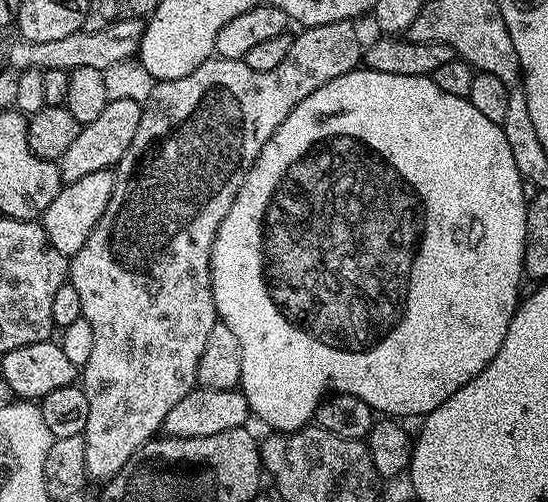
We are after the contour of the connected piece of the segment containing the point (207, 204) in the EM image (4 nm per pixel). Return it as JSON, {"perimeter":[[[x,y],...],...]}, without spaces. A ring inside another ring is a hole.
{"perimeter":[[[338,20],[312,28],[304,27],[300,31],[303,33],[292,39],[289,54],[285,54],[281,66],[273,70],[253,70],[253,66],[249,66],[244,60],[206,60],[201,66],[197,66],[197,70],[193,70],[193,74],[185,74],[185,78],[158,81],[151,96],[143,104],[141,126],[137,128],[137,135],[129,150],[117,165],[113,198],[109,198],[109,206],[105,214],[101,214],[101,222],[97,222],[97,226],[89,234],[85,246],[81,246],[81,250],[77,250],[77,254],[69,260],[69,283],[77,288],[78,297],[81,298],[82,319],[93,326],[93,354],[81,368],[81,387],[85,390],[85,398],[89,398],[89,422],[85,422],[82,434],[85,440],[85,470],[92,481],[112,480],[125,466],[125,462],[129,462],[129,458],[133,458],[133,454],[137,454],[137,450],[141,450],[141,446],[162,429],[165,414],[169,414],[169,410],[173,410],[173,406],[177,406],[177,402],[181,402],[181,398],[185,398],[185,394],[189,394],[197,386],[197,368],[201,356],[205,354],[209,334],[217,323],[211,289],[211,251],[221,222],[225,222],[225,216],[229,214],[229,208],[237,198],[237,190],[241,190],[257,154],[261,154],[265,142],[273,138],[277,126],[281,126],[281,122],[289,118],[293,106],[297,106],[301,98],[309,98],[313,90],[321,90],[325,82],[333,82],[333,78],[341,78],[341,74],[349,74],[360,67],[365,48],[362,43],[359,45],[359,32],[355,26],[352,21]]]}

